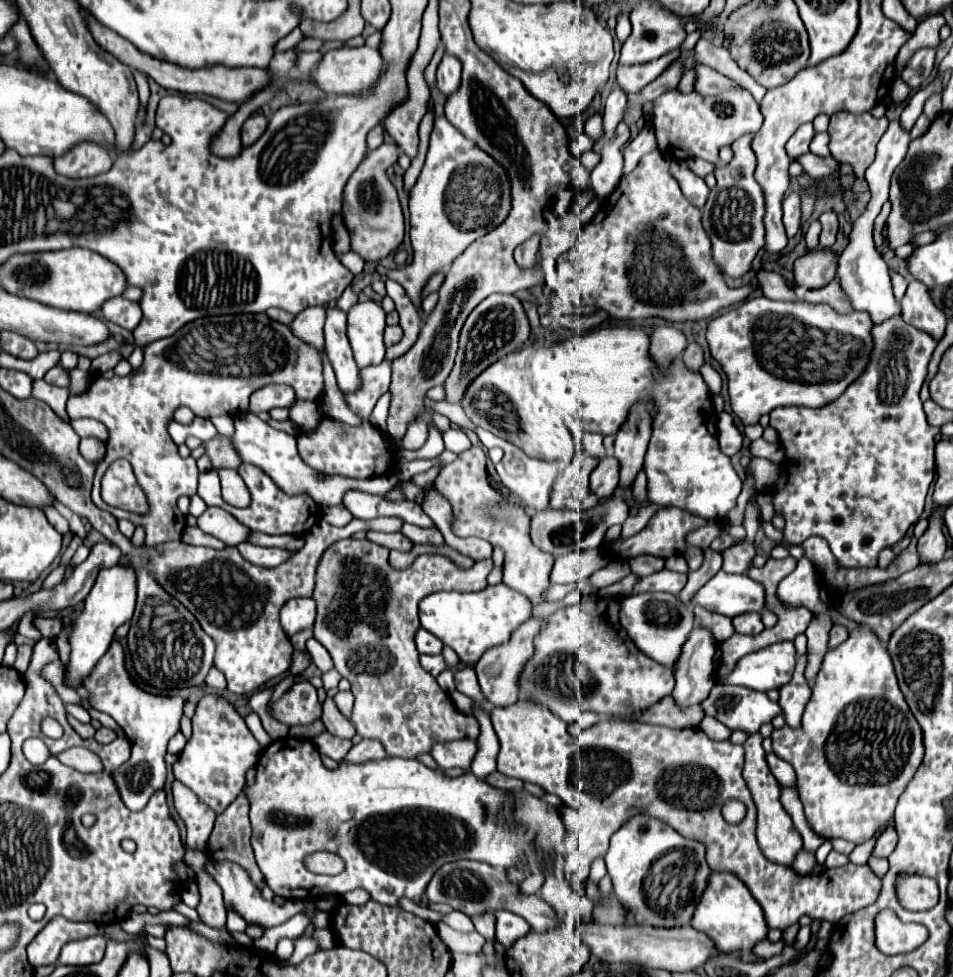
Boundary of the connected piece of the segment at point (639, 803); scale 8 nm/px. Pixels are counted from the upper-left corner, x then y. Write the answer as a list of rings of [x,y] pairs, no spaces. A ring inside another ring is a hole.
[[[519,699],[511,707],[493,707],[491,717],[501,743],[497,771],[507,777],[517,777],[521,781],[541,785],[547,793],[557,795],[563,803],[579,813],[581,831],[575,865],[577,873],[581,873],[583,877],[587,877],[591,861],[605,855],[611,835],[633,815],[645,813],[663,819],[683,837],[703,843],[707,847],[707,863],[713,871],[735,871],[735,875],[749,887],[757,903],[763,907],[769,929],[785,931],[789,925],[797,923],[801,915],[809,915],[811,919],[821,919],[835,925],[843,915],[855,913],[857,909],[875,903],[879,895],[881,881],[869,865],[849,863],[843,867],[825,869],[821,875],[799,875],[793,871],[793,867],[783,867],[763,857],[755,839],[755,803],[745,785],[745,779],[741,777],[741,745],[733,745],[731,741],[713,741],[699,727],[667,729],[661,725],[649,725],[639,721],[633,723],[617,717],[603,717],[597,725],[583,731],[579,737],[571,737],[567,731],[567,723],[563,723],[545,707],[527,699]],[[733,797],[741,799],[747,805],[747,815],[739,825],[729,825],[721,815],[723,803]]]

